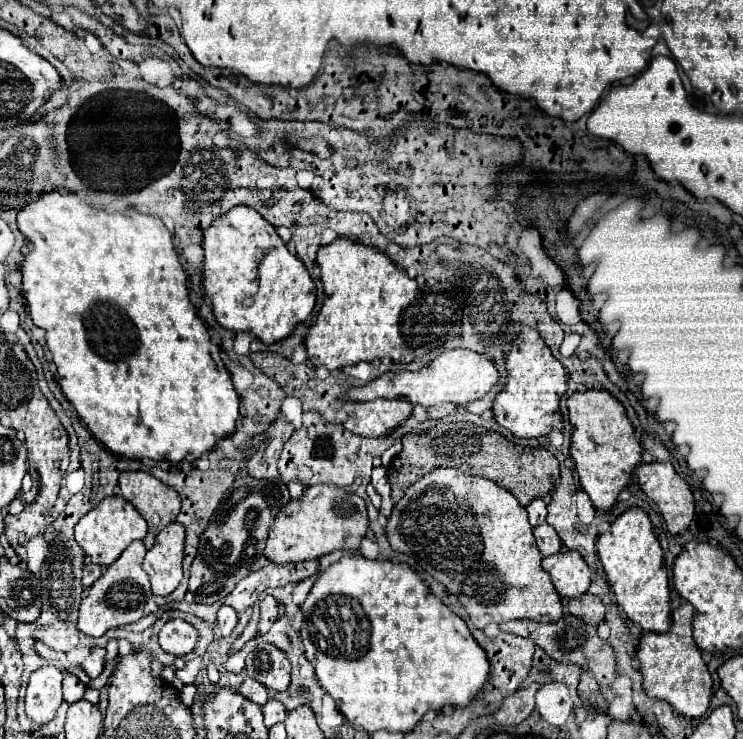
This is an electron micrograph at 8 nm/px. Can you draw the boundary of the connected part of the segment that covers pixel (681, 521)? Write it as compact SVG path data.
M670 462L640 464L634 476L644 494L656 502L670 534L680 534L694 518L694 500L688 484L674 472Z

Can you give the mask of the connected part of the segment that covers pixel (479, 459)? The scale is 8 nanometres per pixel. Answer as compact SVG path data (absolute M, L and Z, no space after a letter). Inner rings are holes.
M438 422L432 430L420 432L420 434L406 434L402 438L402 452L392 460L388 466L388 478L392 484L392 500L398 502L406 488L422 478L426 472L440 468L440 466L452 466L468 476L484 476L488 480L494 480L498 486L512 492L520 506L528 506L530 500L542 498L546 492L550 492L552 486L532 486L532 470L524 470L524 466L510 466L508 460L508 440L494 430L486 430L480 426L462 426L462 422L446 424Z

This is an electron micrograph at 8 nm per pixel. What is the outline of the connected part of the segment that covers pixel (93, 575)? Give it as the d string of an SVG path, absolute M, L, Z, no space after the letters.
M88 562L88 564L84 566L84 572L82 572L82 584L84 584L84 586L92 586L102 574L104 574L104 566L98 566L98 564Z

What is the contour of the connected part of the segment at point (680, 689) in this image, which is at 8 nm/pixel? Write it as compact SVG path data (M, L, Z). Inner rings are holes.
M686 602L672 612L672 626L664 634L644 632L636 650L640 662L638 670L644 678L642 686L650 698L666 700L678 714L688 718L702 718L712 696L712 678L702 660L702 654L692 638L694 608Z

